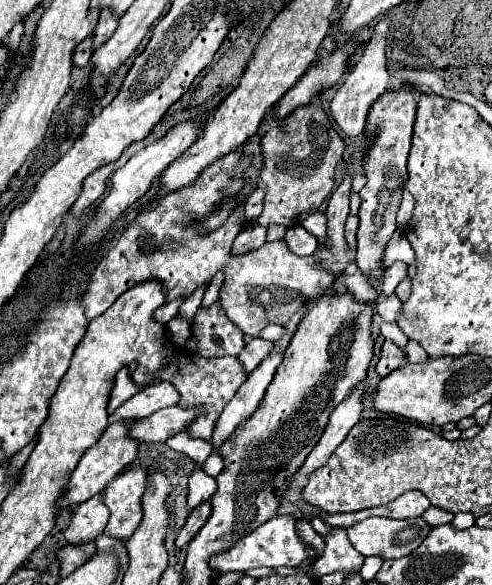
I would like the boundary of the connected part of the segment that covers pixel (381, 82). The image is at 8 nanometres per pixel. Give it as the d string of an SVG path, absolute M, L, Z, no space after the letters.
M382 19L382 21L376 25L374 35L372 35L370 43L368 43L366 49L364 49L364 55L362 55L360 61L356 63L354 71L346 75L342 87L336 91L334 99L330 101L332 117L334 117L334 121L340 125L340 129L342 129L348 137L356 137L358 133L364 131L364 127L366 127L366 117L368 117L370 107L372 107L374 101L386 91L386 85L388 85L388 79L390 79L390 73L388 73L388 69L386 69L386 57L384 57L384 45L386 45L388 27L390 27L390 21L388 21L388 19Z

